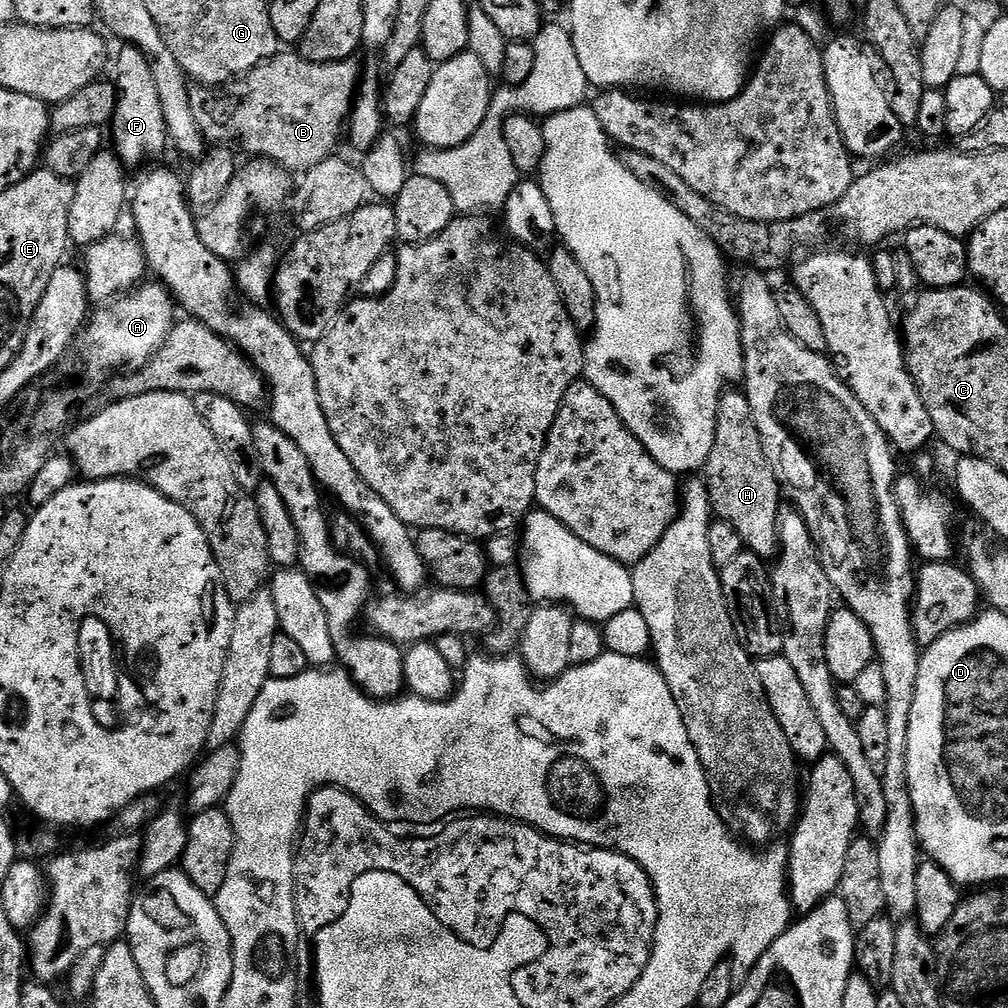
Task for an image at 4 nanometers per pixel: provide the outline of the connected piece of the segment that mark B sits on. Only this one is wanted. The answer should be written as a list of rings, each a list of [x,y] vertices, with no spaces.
[[[281,50],[271,60],[265,60],[231,81],[232,92],[227,92],[229,89],[224,86],[189,87],[190,110],[194,112],[194,122],[198,124],[205,141],[216,146],[228,146],[233,143],[231,140],[240,140],[241,146],[249,152],[249,157],[272,160],[281,168],[288,169],[289,173],[303,174],[318,166],[318,162],[329,160],[337,151],[340,136],[342,140],[345,135],[352,106],[358,95],[358,81],[361,79],[360,68],[356,63],[355,59],[325,64],[310,62],[302,58],[299,51]]]

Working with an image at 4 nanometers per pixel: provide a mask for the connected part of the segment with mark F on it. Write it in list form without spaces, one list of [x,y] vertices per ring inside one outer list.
[[[131,46],[121,49],[120,73],[114,77],[117,98],[110,125],[111,147],[125,169],[132,170],[146,163],[151,156],[158,155],[164,147],[169,147],[170,141],[166,118],[162,114],[162,102],[158,98],[158,86],[154,86],[151,63],[145,60],[142,50]]]

